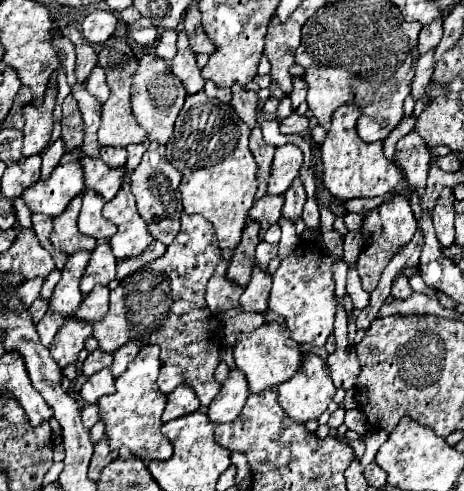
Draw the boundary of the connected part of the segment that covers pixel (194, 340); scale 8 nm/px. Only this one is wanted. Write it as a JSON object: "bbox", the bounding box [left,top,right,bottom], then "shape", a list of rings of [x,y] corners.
{"bbox":[92,214,222,406],"shape":[[[182,214],[182,226],[176,236],[176,240],[168,246],[168,252],[146,264],[142,270],[134,272],[132,276],[124,278],[116,290],[110,292],[110,310],[108,314],[92,324],[92,336],[98,340],[98,346],[102,352],[116,352],[122,344],[126,344],[130,338],[142,336],[146,344],[158,344],[162,348],[160,352],[161,368],[157,384],[164,394],[170,394],[180,384],[190,384],[200,398],[202,406],[208,406],[216,394],[220,392],[220,384],[214,380],[214,370],[220,362],[220,346],[218,346],[218,320],[210,312],[204,294],[206,284],[210,276],[214,274],[218,262],[222,260],[222,250],[216,244],[216,236],[212,230],[212,224],[204,220],[198,214]]]}

